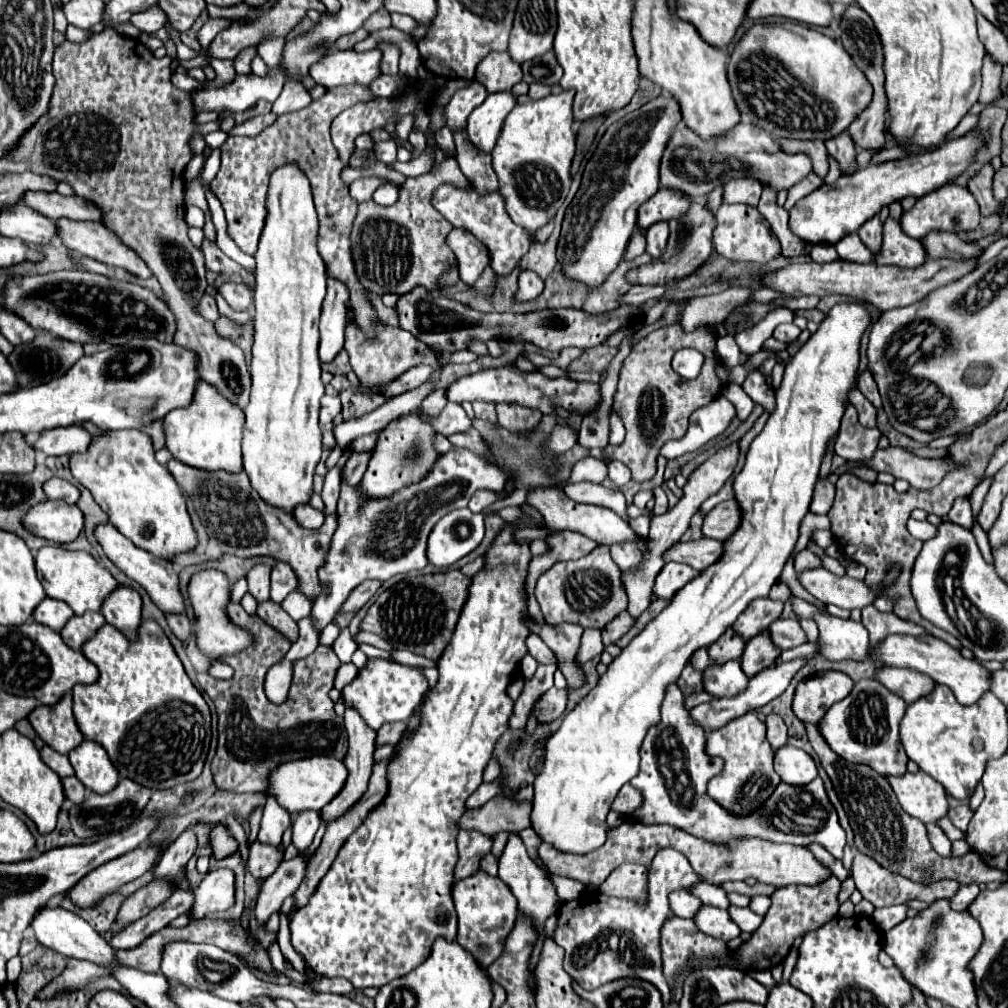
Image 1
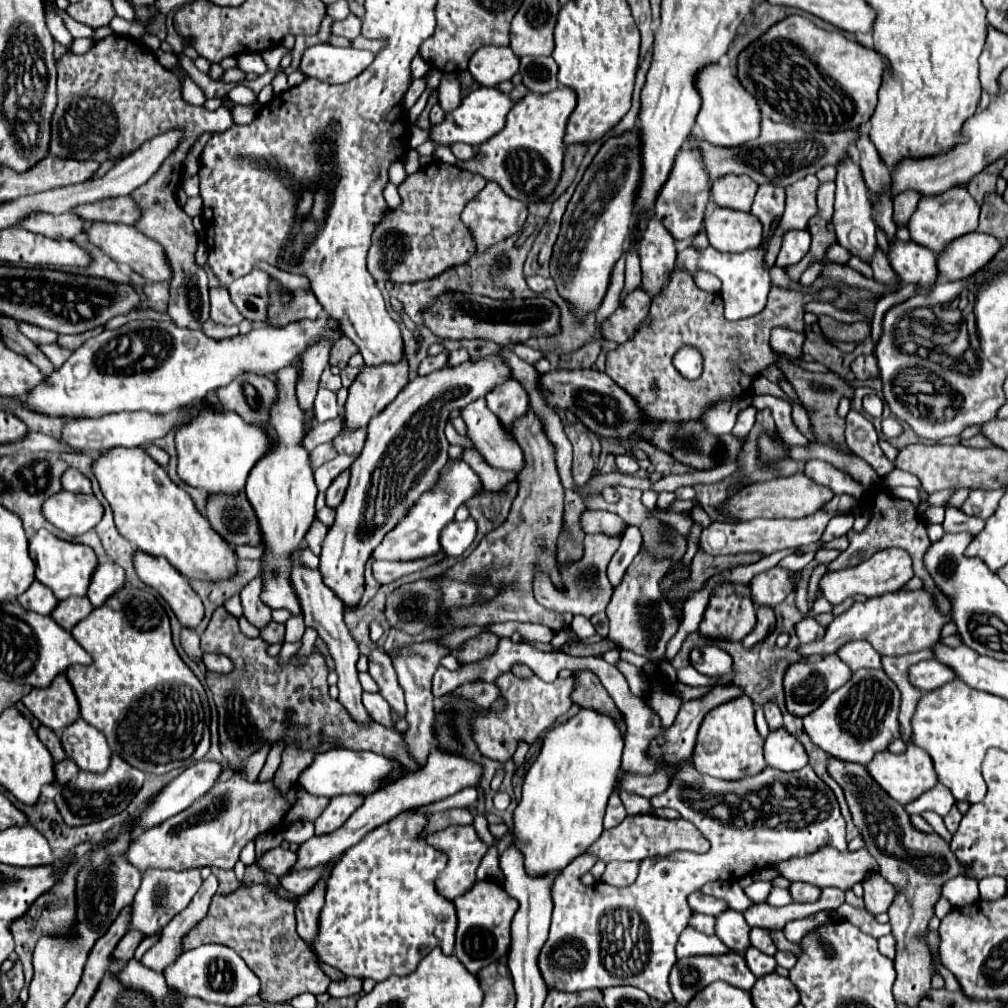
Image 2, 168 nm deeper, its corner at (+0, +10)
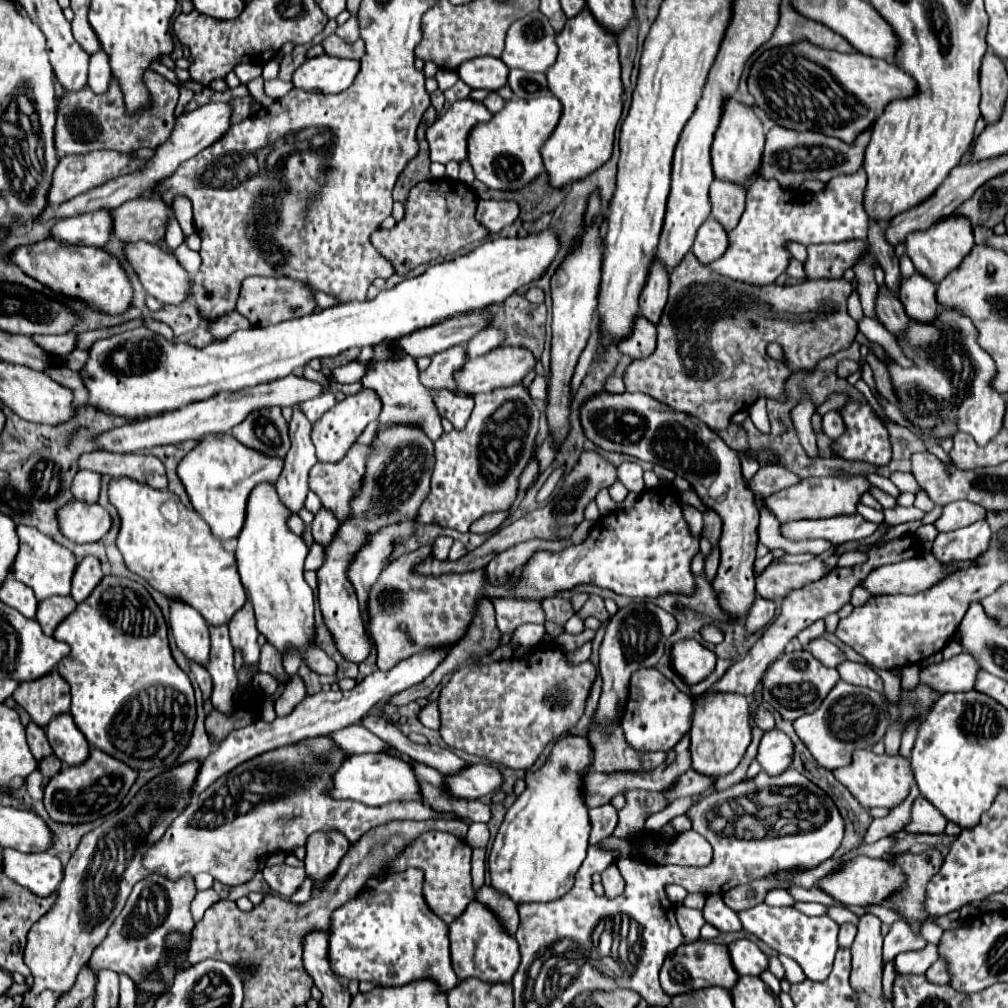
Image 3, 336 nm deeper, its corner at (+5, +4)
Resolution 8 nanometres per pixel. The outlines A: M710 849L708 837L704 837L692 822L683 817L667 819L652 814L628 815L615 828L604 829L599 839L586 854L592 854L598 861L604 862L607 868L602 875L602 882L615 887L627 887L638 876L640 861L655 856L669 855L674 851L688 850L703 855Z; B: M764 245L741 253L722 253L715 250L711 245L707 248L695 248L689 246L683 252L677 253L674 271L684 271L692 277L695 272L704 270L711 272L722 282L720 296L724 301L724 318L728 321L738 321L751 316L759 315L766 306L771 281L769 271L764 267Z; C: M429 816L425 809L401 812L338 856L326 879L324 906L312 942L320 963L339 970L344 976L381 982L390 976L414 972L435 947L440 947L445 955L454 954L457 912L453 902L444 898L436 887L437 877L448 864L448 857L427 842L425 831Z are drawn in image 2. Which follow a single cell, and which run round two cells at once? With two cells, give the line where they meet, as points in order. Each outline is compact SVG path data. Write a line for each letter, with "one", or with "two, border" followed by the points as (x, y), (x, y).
A: two, border (639, 861), (634, 859), (613, 860), (607, 864)
B: one
C: one

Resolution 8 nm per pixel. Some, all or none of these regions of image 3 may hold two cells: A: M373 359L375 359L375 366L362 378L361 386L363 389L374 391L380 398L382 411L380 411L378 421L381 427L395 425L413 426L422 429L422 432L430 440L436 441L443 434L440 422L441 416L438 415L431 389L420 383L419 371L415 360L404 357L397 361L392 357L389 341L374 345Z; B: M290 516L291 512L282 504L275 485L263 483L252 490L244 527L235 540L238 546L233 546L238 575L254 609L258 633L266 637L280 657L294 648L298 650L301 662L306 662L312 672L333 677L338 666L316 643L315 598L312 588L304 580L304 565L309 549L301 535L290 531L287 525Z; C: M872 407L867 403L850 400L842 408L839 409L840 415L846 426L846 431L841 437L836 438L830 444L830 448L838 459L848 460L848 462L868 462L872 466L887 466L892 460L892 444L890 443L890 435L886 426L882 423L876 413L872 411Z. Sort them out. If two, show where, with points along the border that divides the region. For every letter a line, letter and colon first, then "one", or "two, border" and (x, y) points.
A: one
B: one
C: one

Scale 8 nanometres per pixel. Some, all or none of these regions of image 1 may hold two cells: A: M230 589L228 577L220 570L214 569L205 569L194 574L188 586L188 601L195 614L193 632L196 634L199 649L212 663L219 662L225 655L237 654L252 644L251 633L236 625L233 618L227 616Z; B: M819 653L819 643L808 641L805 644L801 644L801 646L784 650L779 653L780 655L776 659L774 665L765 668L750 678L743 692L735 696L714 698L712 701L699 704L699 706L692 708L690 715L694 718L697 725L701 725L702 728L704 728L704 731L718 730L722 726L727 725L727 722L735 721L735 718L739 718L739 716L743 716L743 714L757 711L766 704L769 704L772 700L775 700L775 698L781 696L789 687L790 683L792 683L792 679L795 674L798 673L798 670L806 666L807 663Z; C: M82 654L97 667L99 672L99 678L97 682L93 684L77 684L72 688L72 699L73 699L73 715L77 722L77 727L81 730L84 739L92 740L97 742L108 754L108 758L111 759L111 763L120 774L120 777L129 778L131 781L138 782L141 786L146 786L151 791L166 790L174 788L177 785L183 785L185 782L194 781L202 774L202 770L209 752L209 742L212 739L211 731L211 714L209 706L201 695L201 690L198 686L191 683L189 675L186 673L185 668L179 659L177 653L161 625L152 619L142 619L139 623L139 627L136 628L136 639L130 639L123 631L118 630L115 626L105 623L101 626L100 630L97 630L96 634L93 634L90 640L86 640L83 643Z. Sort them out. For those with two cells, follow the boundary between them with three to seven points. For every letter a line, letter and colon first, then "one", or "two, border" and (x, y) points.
A: one
B: two, border (812, 658), (801, 655), (787, 661), (775, 663)
C: one

